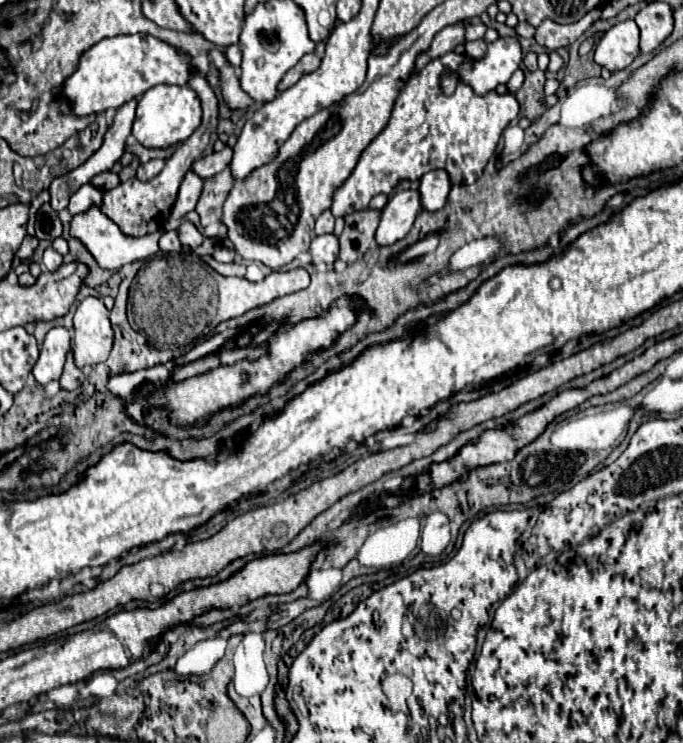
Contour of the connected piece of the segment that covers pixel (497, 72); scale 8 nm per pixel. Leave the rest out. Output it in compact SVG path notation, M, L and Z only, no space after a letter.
M498 38L496 42L488 44L486 56L482 60L476 60L472 66L464 64L458 74L442 78L442 90L446 94L452 94L456 88L456 82L462 80L474 88L476 94L486 94L488 90L494 90L498 84L506 84L514 70L522 62L522 48L516 38Z

